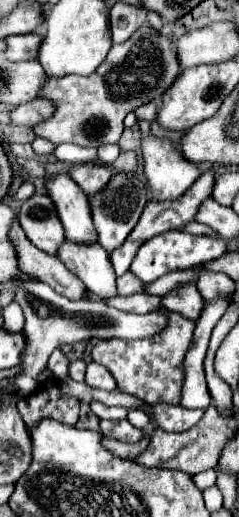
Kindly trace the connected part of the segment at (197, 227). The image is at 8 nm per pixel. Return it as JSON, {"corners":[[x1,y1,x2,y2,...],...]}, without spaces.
{"corners":[[192,221,187,223,181,231,185,231,191,234,195,235,212,235,214,232,209,228,208,226,205,226,204,224,198,223,196,221]]}

